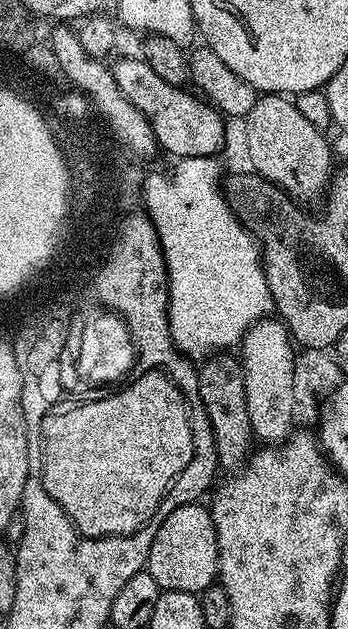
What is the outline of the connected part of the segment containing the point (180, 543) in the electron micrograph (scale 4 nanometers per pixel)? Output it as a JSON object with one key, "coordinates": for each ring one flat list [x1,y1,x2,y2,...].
{"coordinates":[[200,502,179,505,167,521,159,525,155,541,151,541,151,553,147,569,162,591,186,591,197,595,218,582,219,541,215,533,212,510]]}

